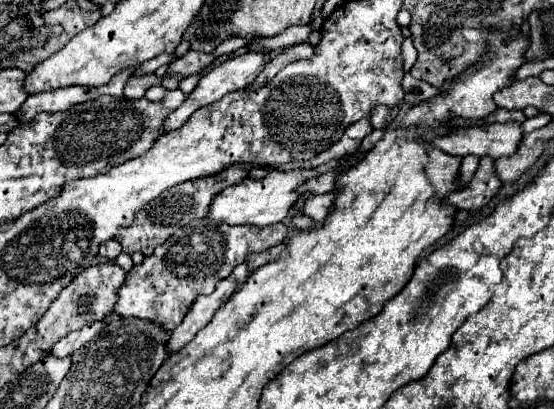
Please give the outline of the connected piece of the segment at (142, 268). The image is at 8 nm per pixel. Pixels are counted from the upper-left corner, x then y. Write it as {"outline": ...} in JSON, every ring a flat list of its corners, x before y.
{"outline":[[200,220,196,224,188,224,178,228,166,244,160,244,154,252,144,258,140,266,134,266,128,274,124,284,118,290,118,302,114,312,120,318,140,318,158,324,164,330,176,328,194,300,200,294,210,294,220,280,224,280,238,264,244,262,246,254,262,252,270,246,284,242,288,236,288,228,284,224,272,226,228,226,228,224,208,224,208,220]]}

